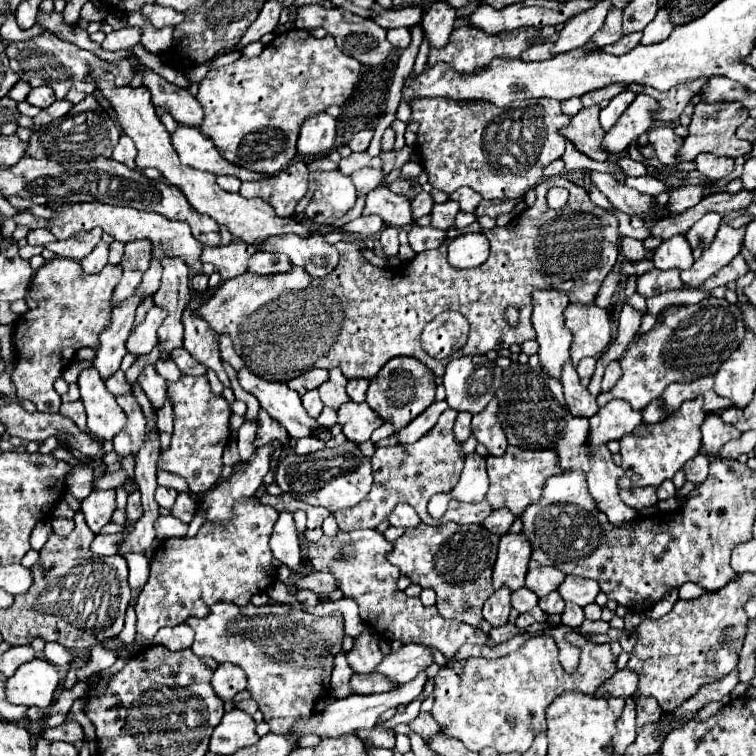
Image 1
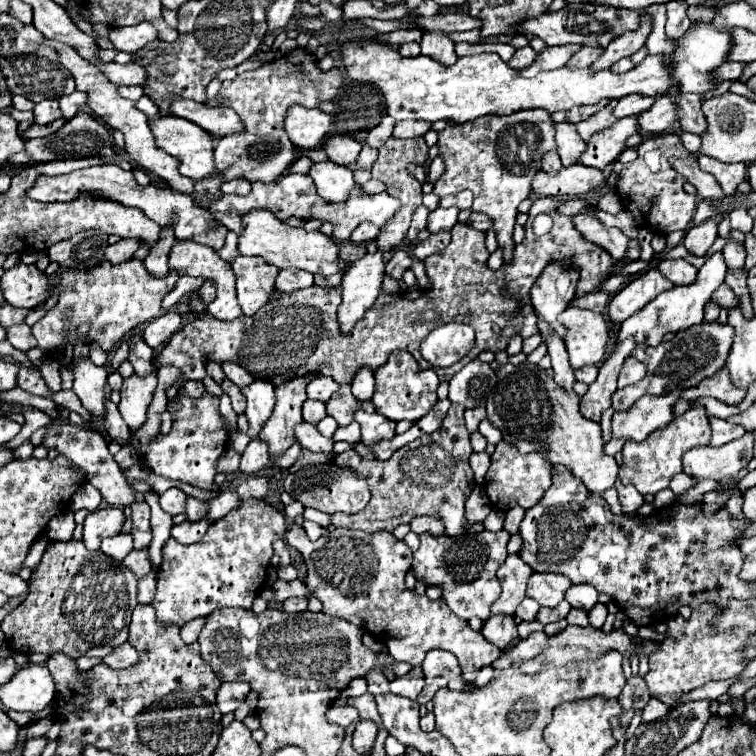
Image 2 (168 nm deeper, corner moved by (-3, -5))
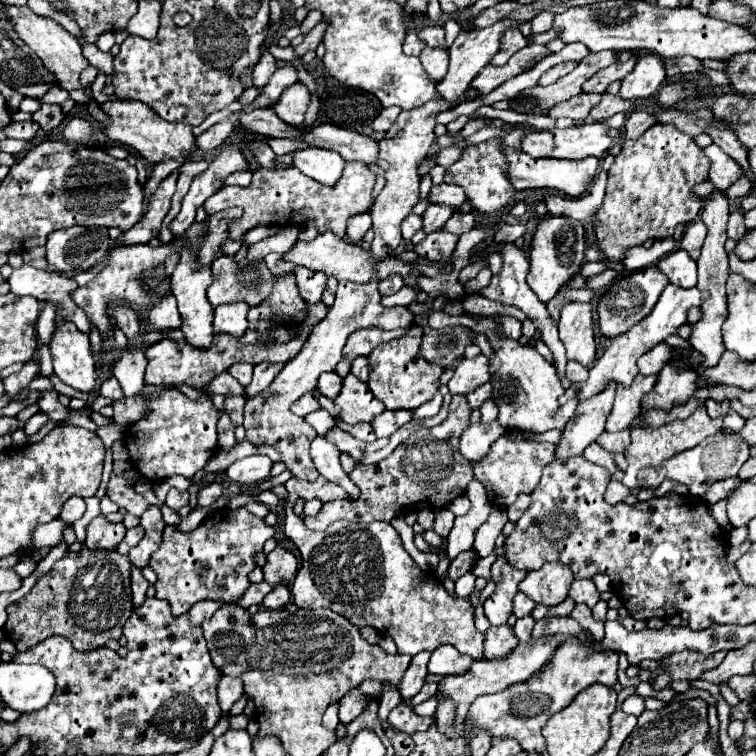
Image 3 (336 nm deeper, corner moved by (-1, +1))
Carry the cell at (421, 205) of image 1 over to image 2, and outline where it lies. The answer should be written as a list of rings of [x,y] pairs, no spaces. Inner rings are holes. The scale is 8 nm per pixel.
[[[420,205],[420,207],[414,211],[412,223],[410,223],[410,229],[408,229],[408,239],[416,239],[418,231],[426,227],[426,223],[428,223],[428,213],[430,213],[430,211],[428,211],[424,205]]]

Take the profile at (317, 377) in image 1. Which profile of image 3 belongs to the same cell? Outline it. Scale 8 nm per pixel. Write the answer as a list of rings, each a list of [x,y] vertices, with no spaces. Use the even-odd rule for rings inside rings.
[[[322,373],[318,379],[318,391],[328,399],[334,399],[342,389],[342,377],[338,373]]]

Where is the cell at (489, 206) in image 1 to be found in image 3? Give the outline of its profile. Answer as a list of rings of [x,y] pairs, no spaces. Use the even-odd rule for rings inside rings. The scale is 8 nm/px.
[[[454,211],[454,215],[444,225],[444,231],[456,233],[456,235],[462,235],[470,229],[474,229],[474,215],[472,213],[460,213],[460,211]]]

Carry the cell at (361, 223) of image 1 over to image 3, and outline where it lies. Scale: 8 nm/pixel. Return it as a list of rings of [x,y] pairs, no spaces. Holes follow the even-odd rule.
[[[360,213],[360,215],[350,217],[350,219],[348,219],[348,231],[346,231],[348,239],[350,239],[352,243],[362,241],[362,237],[364,237],[364,233],[370,229],[370,225],[372,225],[370,213]]]

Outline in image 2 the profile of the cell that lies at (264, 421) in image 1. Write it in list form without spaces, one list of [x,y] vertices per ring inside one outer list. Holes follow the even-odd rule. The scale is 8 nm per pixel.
[[[258,439],[250,441],[246,451],[242,453],[242,463],[240,463],[240,471],[242,473],[256,473],[264,467],[270,465],[268,459],[268,443],[262,443]]]

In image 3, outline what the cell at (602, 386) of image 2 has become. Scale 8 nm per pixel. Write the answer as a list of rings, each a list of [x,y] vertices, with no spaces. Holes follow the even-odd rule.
[[[610,383],[602,393],[580,401],[576,407],[576,417],[566,425],[560,443],[556,445],[556,459],[570,459],[582,455],[584,449],[598,439],[604,431],[606,417],[614,403],[616,385]]]

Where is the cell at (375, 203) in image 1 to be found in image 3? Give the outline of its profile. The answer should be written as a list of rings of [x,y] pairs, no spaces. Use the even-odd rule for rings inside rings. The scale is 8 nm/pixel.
[[[348,161],[344,165],[344,173],[336,185],[320,185],[318,181],[304,177],[298,169],[256,169],[252,175],[252,183],[248,187],[230,187],[226,185],[218,193],[214,193],[204,209],[208,215],[218,213],[228,207],[242,207],[244,215],[240,221],[230,225],[230,237],[238,239],[246,231],[256,225],[296,225],[296,227],[316,227],[318,233],[332,231],[336,237],[346,235],[346,221],[356,215],[368,211],[372,203],[372,187],[376,175],[362,161]]]

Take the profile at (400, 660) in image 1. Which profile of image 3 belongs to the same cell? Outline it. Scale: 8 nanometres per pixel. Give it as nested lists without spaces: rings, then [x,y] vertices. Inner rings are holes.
[[[442,645],[432,653],[428,661],[428,673],[460,675],[460,673],[466,673],[470,665],[472,665],[470,657],[464,657],[464,653],[452,649],[452,645]]]

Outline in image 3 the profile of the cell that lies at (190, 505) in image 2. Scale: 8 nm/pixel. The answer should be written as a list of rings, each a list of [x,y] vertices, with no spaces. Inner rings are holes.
[[[210,483],[208,487],[204,487],[204,489],[200,491],[200,495],[198,495],[198,505],[200,505],[200,507],[210,507],[222,493],[224,493],[222,483]]]

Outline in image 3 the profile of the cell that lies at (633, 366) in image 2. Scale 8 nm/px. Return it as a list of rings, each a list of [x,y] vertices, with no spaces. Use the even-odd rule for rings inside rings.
[[[660,343],[638,359],[638,369],[642,375],[656,375],[670,359],[672,359],[672,347],[668,343]]]

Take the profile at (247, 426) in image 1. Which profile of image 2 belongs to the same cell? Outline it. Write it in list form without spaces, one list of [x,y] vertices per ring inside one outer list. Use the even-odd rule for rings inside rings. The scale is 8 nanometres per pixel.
[[[256,379],[248,387],[242,389],[244,397],[248,399],[246,405],[246,417],[248,417],[248,437],[256,439],[258,431],[264,427],[266,419],[270,417],[270,411],[274,409],[274,387],[270,381]]]

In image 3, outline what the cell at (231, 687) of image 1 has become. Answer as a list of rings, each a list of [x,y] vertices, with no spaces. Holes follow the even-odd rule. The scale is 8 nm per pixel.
[[[222,677],[218,683],[218,703],[224,713],[230,711],[230,707],[244,695],[242,681],[238,677]]]

